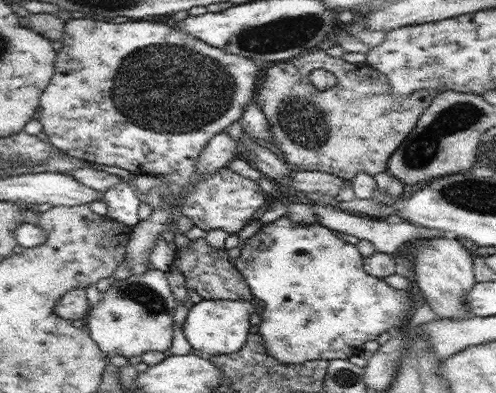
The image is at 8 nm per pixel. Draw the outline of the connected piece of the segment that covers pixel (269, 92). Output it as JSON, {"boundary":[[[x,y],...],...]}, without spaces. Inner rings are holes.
{"boundary":[[[313,48],[311,52],[305,52],[303,56],[293,58],[289,62],[277,62],[271,68],[263,70],[257,88],[259,92],[255,94],[253,102],[265,116],[269,130],[273,134],[273,142],[269,142],[269,148],[273,144],[271,150],[275,150],[291,170],[319,170],[319,172],[335,174],[349,182],[359,170],[365,170],[371,176],[375,176],[377,172],[385,172],[393,152],[413,132],[419,116],[429,108],[431,100],[435,98],[433,90],[417,90],[411,96],[395,94],[387,78],[381,72],[373,70],[373,66],[367,64],[355,66],[341,58],[327,56],[319,48]],[[313,70],[331,72],[335,76],[335,86],[325,90],[313,88],[309,82],[309,74]]]}

